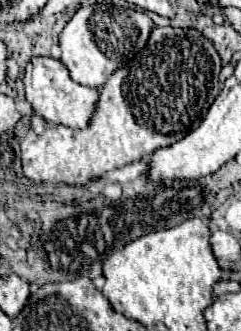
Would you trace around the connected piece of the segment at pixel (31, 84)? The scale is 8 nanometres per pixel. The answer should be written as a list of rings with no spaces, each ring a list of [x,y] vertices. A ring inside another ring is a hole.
[[[34,57],[28,63],[26,75],[24,75],[24,87],[26,87],[26,99],[32,103],[34,113],[40,113],[46,121],[68,125],[72,129],[88,127],[88,123],[96,111],[98,97],[100,97],[98,89],[84,87],[84,85],[72,81],[66,65],[52,57]]]

